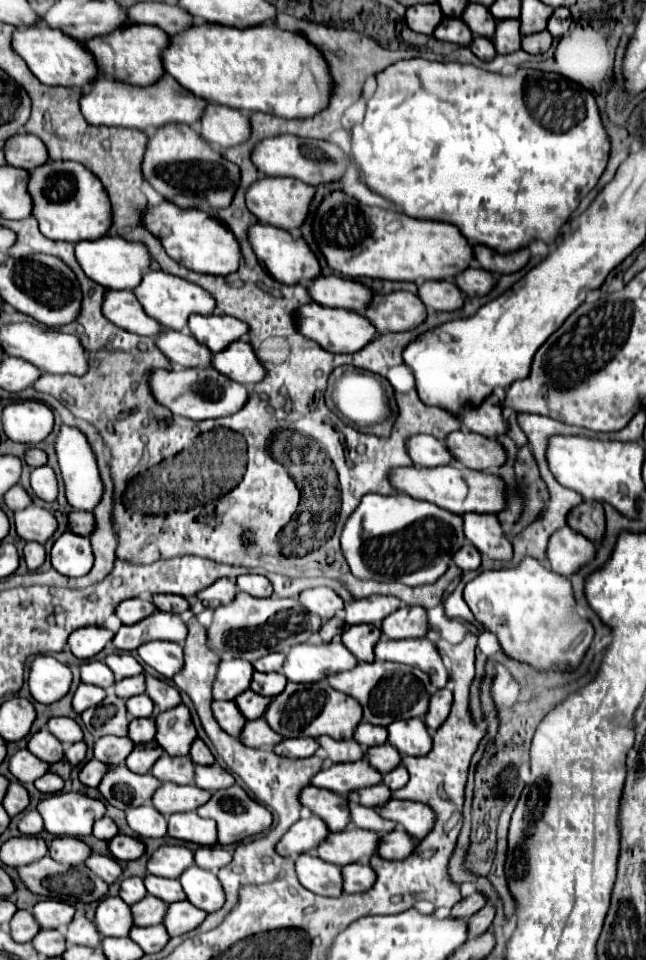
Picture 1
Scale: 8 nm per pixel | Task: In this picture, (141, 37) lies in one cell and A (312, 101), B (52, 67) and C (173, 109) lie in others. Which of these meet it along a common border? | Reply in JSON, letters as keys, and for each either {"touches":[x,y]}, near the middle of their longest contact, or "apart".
{"A":{"touches":[161,52]},"B":{"touches":[91,57]},"C":{"touches":[130,83]}}

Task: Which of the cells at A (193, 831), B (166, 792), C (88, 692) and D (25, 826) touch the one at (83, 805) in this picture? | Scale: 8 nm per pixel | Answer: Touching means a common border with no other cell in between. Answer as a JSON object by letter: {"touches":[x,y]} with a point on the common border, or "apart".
{"A":"apart","B":"apart","C":"apart","D":{"touches":[41,817]}}

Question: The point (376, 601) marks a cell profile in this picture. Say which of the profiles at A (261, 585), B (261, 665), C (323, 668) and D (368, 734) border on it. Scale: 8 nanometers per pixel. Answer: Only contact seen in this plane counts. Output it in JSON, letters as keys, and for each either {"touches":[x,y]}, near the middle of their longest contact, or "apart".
{"A":"apart","B":"apart","C":"apart","D":"apart"}

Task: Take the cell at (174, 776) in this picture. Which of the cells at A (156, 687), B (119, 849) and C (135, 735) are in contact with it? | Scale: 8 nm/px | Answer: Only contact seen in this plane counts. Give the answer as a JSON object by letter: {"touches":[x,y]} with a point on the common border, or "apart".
{"A":"apart","B":"apart","C":"apart"}

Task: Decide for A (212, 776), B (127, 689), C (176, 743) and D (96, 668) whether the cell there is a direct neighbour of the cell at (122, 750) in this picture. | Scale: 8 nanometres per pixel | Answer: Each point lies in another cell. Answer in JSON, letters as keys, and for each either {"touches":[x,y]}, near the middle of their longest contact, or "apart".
{"A":"apart","B":"apart","C":"apart","D":"apart"}

